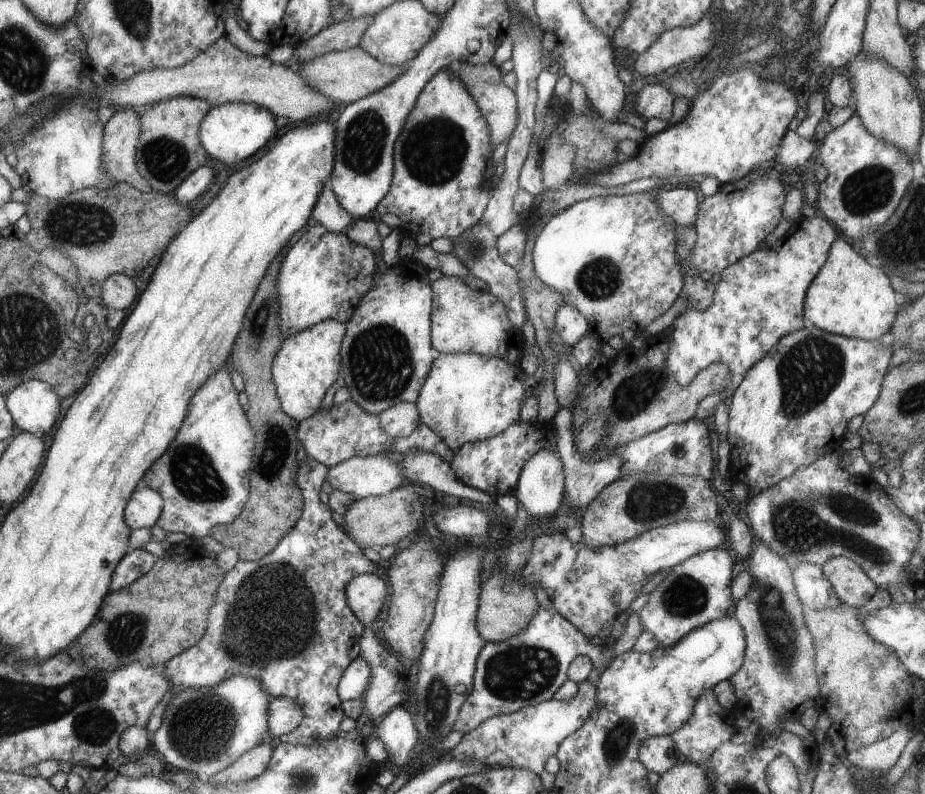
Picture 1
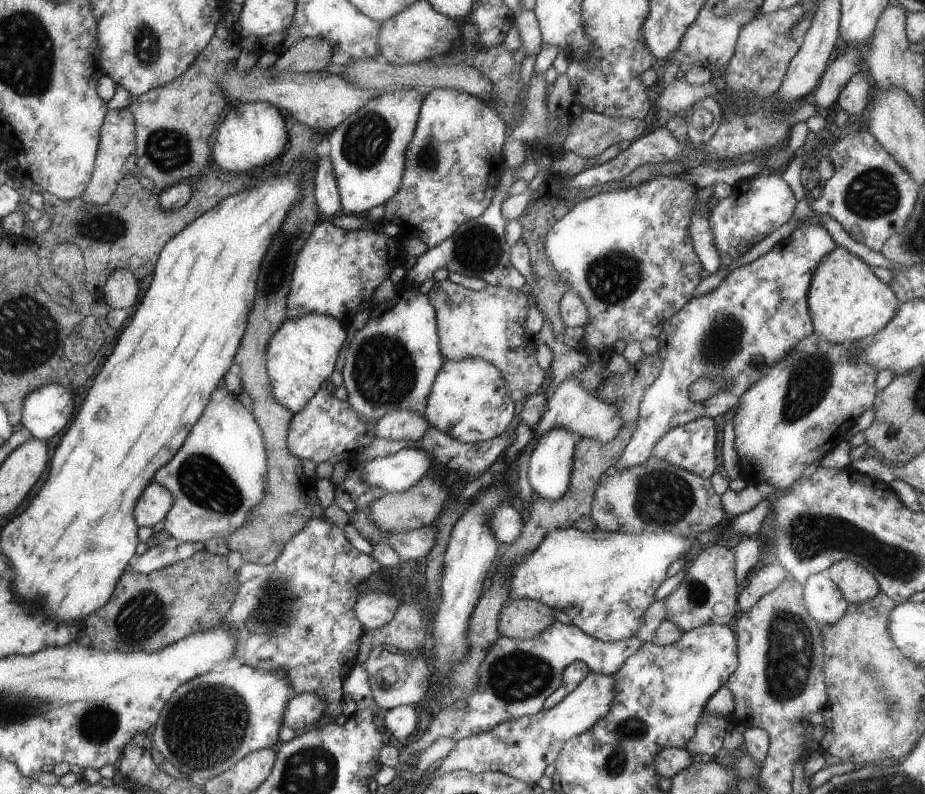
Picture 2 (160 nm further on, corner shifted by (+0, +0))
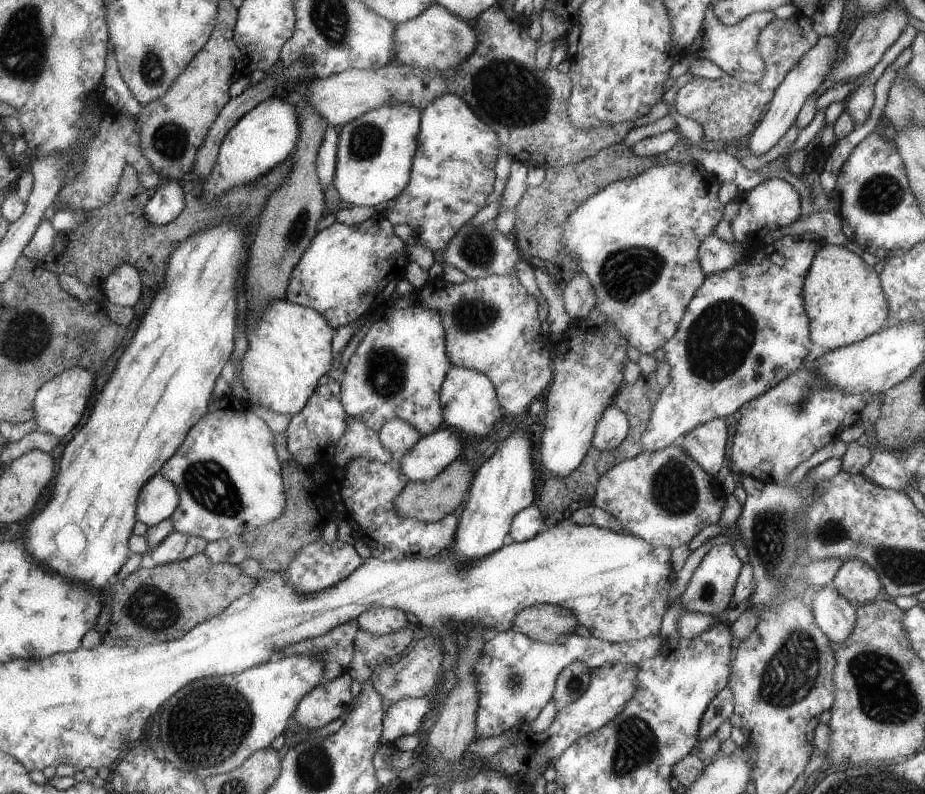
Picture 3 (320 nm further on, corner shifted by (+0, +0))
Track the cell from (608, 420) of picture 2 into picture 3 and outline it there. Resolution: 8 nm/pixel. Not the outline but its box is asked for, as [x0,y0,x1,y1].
[593,404,629,451]

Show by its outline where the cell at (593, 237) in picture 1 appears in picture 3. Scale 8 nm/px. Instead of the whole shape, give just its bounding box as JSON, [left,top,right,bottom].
[561,160,723,355]

